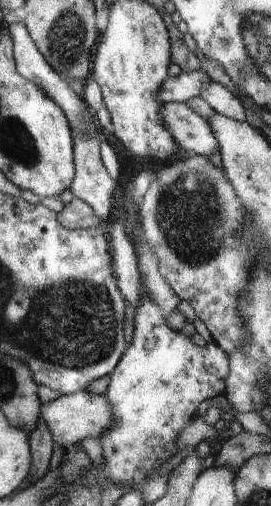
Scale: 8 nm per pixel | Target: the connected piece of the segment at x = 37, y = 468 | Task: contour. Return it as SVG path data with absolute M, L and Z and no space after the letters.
M43 417L39 427L31 434L34 470L30 479L33 482L43 479L49 473L49 469L51 469L51 457L53 457L53 447L55 447L55 438L49 422Z

